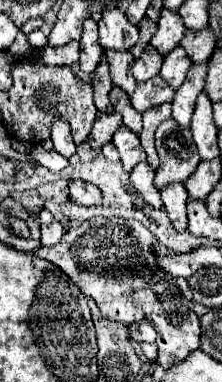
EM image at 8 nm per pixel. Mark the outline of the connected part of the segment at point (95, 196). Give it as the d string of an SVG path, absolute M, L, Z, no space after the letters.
M83 179L69 181L69 195L73 201L77 201L81 205L99 205L101 203L99 189Z

